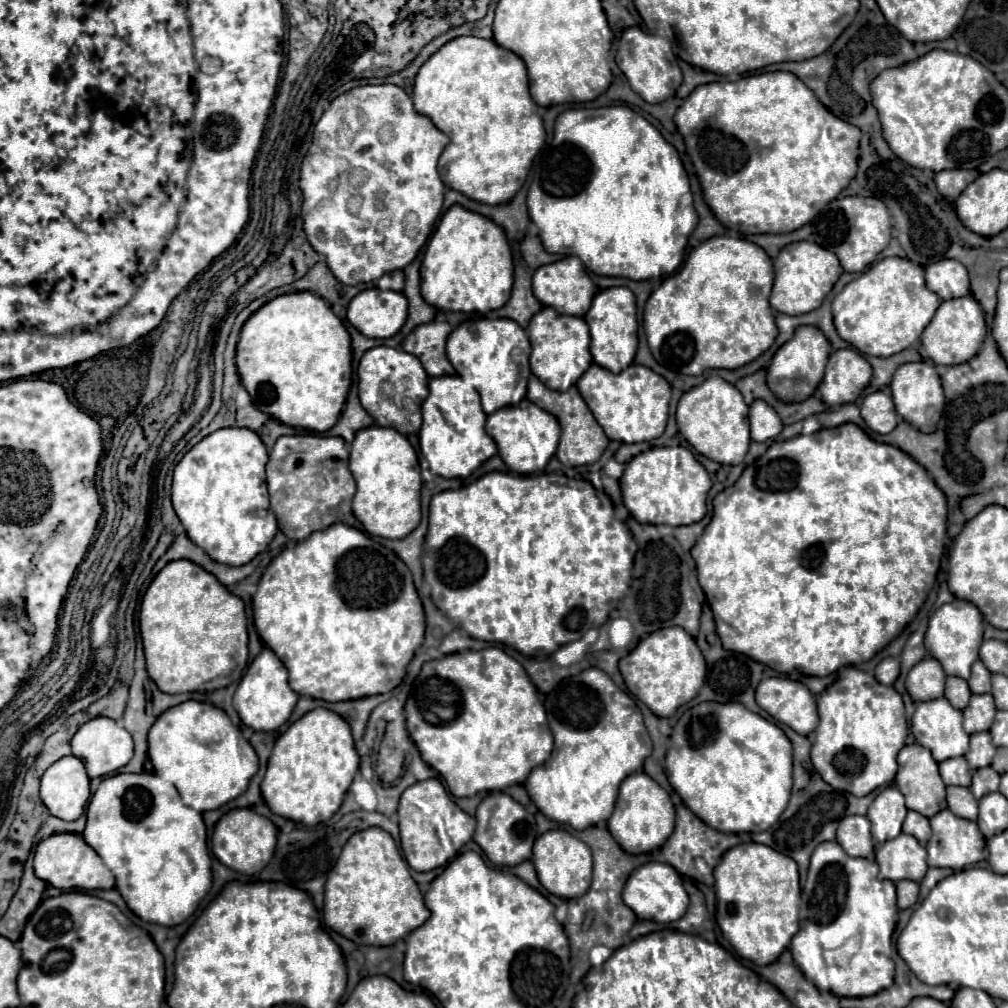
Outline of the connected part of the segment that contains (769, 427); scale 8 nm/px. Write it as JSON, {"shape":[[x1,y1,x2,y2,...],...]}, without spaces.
{"shape":[[756,399,750,405,750,437,754,441,766,441,772,439,776,435,780,435,780,431,784,429,784,423,780,419,780,415,776,413,774,407,770,407,766,401]]}

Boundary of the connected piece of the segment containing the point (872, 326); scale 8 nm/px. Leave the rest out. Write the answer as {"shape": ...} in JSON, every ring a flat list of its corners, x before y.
{"shape":[[886,257,872,265,868,271,864,271,858,279,850,281,832,301,832,315,834,315,834,325,838,329,838,335,854,345,858,351,866,355,876,355,876,357,890,357,894,353,904,351,910,347,924,331,924,327,930,323,932,315,936,313,940,305,940,299,936,293,928,291,924,285,924,269,918,265,912,265,908,259,900,257]]}

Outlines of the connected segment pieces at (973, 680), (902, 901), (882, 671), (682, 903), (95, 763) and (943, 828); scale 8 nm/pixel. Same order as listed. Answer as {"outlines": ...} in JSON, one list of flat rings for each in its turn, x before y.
{"outlines":[[[976,661,972,665,972,677,968,679,972,693,990,693,990,677,992,673,986,669,986,665,982,661]],[[898,881,896,883,896,893,898,893,898,907,908,909,918,901,918,883]],[[894,657,882,659,882,661,878,663,876,671,874,671,876,679,878,679,880,683,884,683,884,685,892,685,892,683,896,681,898,673,900,673,900,661,894,659]],[[650,861,634,869,634,873,630,873,622,891,622,901,626,901,630,909,634,909,638,919,654,919,656,923,670,923,684,915,688,907,688,893,682,885,682,877,676,873,672,865]],[[94,717,94,719,86,721,72,737,72,755,76,755,84,763,84,767,92,779,118,771,132,759,132,753,134,753,132,735,122,727,122,723,118,723,110,717]],[[944,809,930,819,930,825,932,825,932,837,926,845,930,867,948,867,954,871,962,871,966,865,986,859,986,855,988,855,986,853,986,839,982,837,982,833,974,821,956,817,948,809]]]}

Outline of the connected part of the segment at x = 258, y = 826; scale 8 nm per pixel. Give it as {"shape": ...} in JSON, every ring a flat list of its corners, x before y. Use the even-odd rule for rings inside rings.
{"shape":[[232,809,220,817,212,833,212,853,230,869,256,875,272,859,276,847,276,825,252,809]]}

